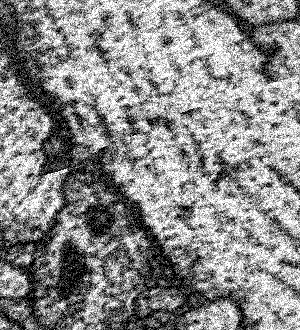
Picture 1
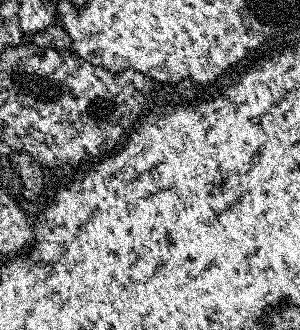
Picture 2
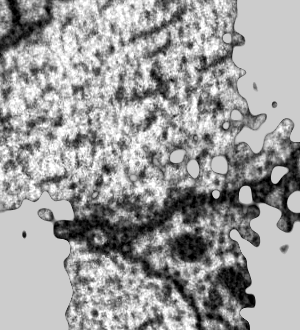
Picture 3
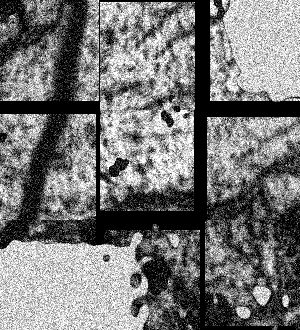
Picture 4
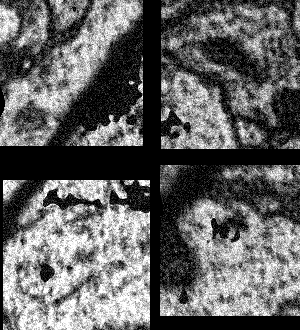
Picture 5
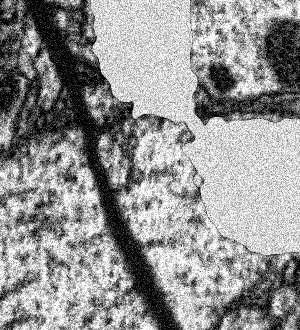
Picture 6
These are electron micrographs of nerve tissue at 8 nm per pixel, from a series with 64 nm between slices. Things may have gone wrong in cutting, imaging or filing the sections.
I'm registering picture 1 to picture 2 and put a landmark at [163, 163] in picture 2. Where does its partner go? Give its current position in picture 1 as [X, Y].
[157, 166]

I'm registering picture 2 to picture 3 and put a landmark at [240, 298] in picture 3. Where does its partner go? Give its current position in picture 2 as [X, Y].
[32, 77]

